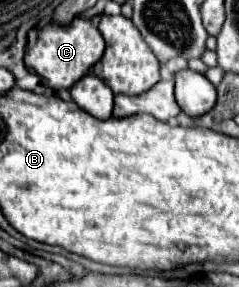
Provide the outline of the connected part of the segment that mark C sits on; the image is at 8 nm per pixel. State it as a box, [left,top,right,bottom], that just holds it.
[24,18,104,88]

